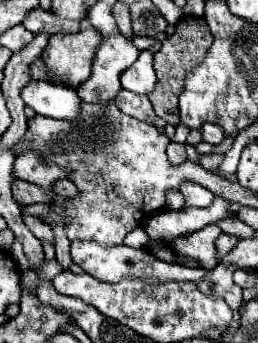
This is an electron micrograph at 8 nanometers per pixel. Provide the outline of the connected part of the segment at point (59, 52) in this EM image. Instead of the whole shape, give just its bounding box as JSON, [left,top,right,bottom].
[42,19,100,87]

